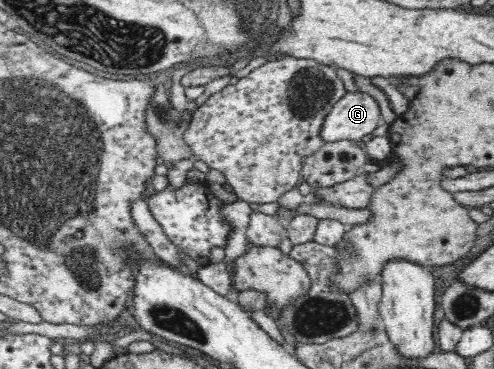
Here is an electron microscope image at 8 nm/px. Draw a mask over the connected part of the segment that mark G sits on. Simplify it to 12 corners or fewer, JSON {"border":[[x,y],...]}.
{"border":[[348,92],[325,117],[324,141],[357,141],[381,122],[377,99]]}

